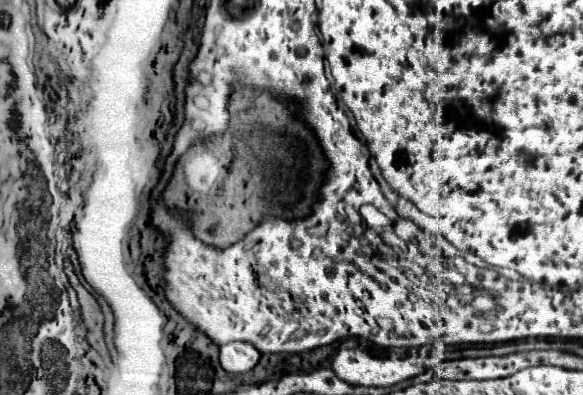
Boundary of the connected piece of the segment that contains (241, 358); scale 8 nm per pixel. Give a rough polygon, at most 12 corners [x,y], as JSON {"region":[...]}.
{"region":[[227,343],[219,365],[231,375],[251,371],[261,353],[249,343]]}

